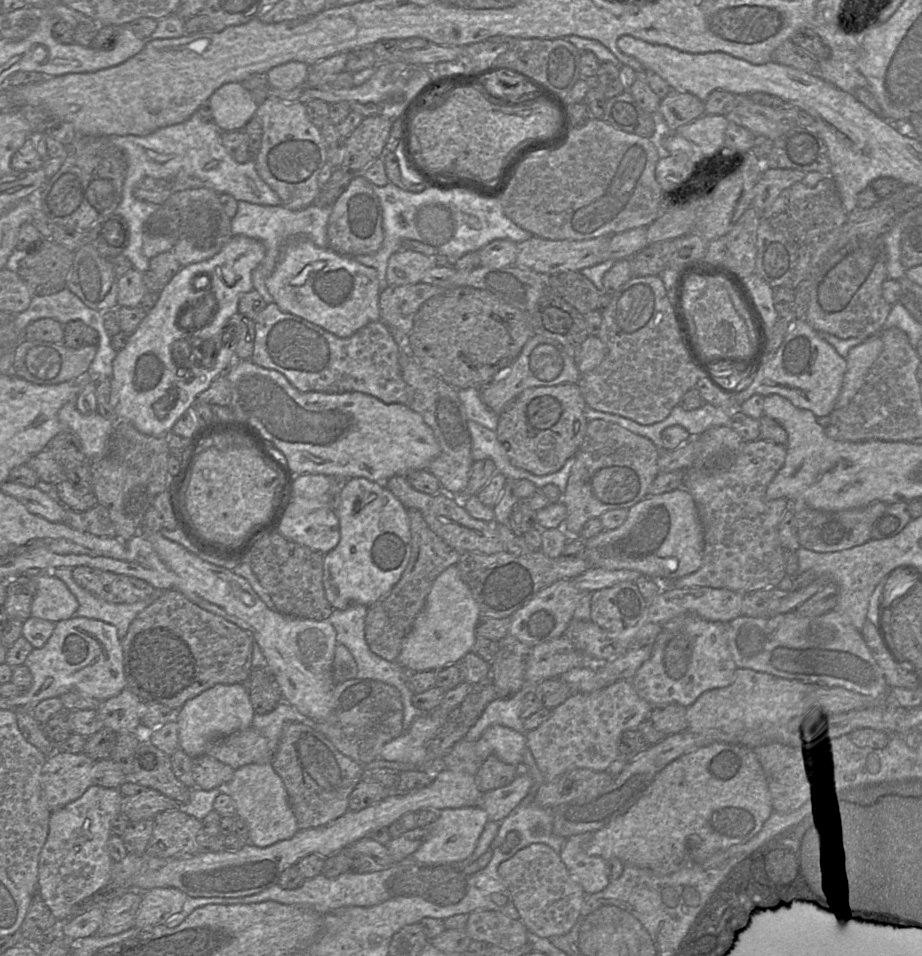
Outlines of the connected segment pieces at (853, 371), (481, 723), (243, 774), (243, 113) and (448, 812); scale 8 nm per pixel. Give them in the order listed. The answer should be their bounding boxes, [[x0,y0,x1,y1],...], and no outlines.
[[835,334,883,409],[463,684,535,742],[225,763,299,847],[209,82,258,131],[411,807,488,866]]

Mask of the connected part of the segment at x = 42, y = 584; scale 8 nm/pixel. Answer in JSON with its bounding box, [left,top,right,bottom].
[22,571,79,623]

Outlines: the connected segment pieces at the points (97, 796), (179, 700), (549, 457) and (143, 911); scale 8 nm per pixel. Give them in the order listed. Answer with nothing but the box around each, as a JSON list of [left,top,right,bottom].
[[37,784,120,921],[121,589,254,709],[496,383,589,476],[134,888,188,928]]

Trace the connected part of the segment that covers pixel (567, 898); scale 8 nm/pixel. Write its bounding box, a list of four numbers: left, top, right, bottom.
[498,844,587,938]

